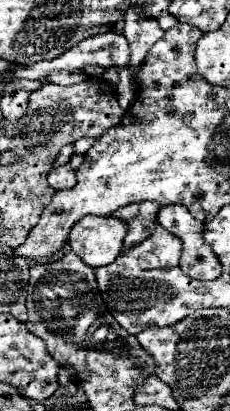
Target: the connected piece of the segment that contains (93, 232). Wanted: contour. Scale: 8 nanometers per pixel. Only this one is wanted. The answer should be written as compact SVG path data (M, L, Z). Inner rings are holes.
M87 216L73 226L69 246L89 266L107 266L119 256L127 230L117 216Z

